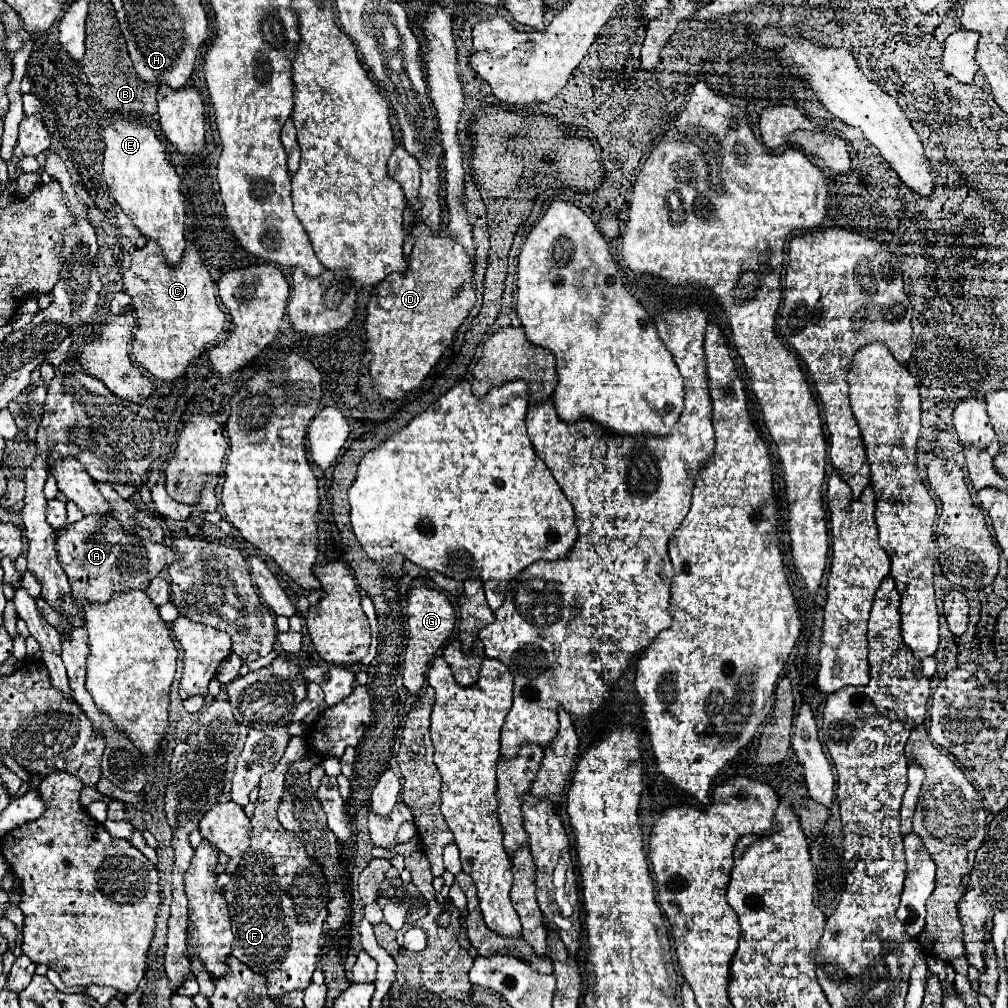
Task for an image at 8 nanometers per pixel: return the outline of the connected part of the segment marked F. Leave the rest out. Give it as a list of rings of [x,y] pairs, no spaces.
[[[292,737],[282,761],[272,771],[262,775],[256,811],[250,819],[250,847],[244,851],[238,869],[224,887],[226,905],[234,925],[232,955],[246,963],[254,973],[266,977],[268,993],[274,1001],[282,997],[282,993],[296,989],[304,991],[310,985],[328,917],[330,893],[326,881],[322,883],[322,869],[312,861],[312,857],[308,857],[302,839],[286,831],[276,819],[276,807],[284,791],[288,763],[302,759],[306,751],[306,739]]]

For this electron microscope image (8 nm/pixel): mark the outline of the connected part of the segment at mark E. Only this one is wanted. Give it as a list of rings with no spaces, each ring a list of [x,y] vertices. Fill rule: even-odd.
[[[114,117],[104,125],[104,177],[110,187],[110,195],[134,219],[136,227],[148,239],[158,241],[164,257],[170,265],[178,265],[184,253],[184,197],[180,193],[180,177],[168,157],[168,147],[158,135],[156,127],[150,127],[138,119]]]

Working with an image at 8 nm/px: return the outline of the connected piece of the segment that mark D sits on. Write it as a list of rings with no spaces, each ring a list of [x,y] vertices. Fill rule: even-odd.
[[[422,223],[412,229],[412,235],[416,237],[416,245],[408,257],[408,269],[404,273],[392,273],[384,281],[380,281],[374,287],[368,303],[366,345],[374,355],[370,377],[382,399],[398,399],[416,389],[422,379],[429,376],[430,369],[436,365],[444,349],[452,343],[458,327],[464,323],[476,303],[474,261],[468,257],[466,249],[449,236],[430,233],[430,229]]]

